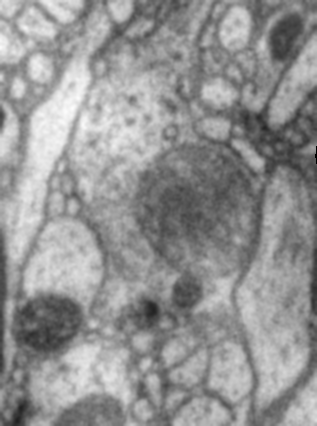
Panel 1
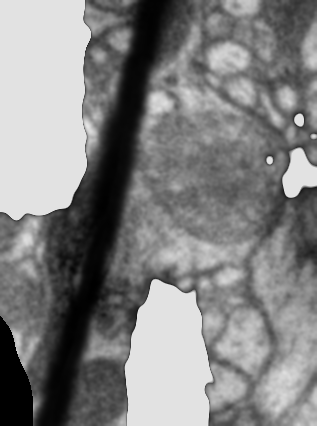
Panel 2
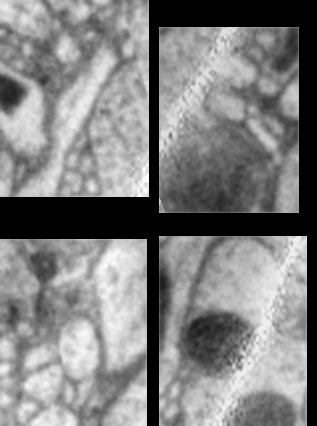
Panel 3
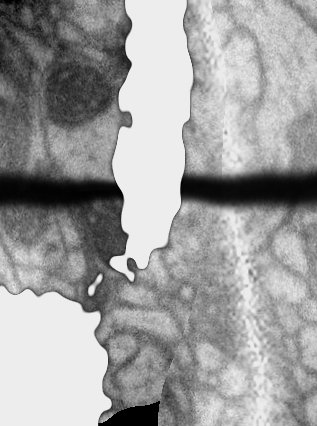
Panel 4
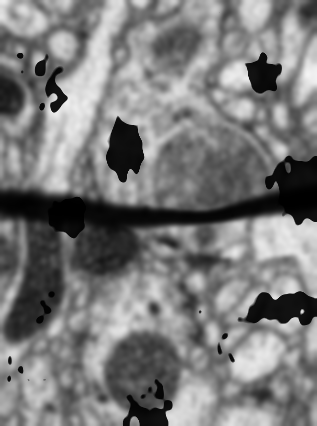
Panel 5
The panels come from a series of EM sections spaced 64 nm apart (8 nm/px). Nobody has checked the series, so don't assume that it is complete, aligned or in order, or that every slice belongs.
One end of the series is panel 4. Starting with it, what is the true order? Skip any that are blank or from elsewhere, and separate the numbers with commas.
4, 2, 5, 1, 3

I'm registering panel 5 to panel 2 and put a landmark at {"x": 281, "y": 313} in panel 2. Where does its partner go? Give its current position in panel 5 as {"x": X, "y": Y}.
{"x": 313, "y": 277}

